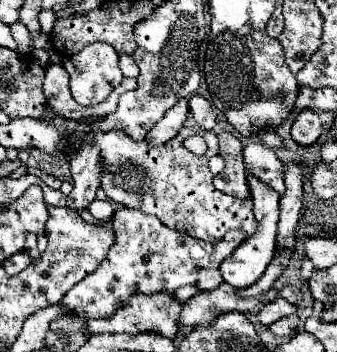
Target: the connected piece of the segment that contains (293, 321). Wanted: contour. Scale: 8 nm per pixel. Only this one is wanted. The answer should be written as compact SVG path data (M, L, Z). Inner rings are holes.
M295 314L291 316L285 316L285 318L279 318L277 322L269 324L269 330L275 334L275 336L289 336L299 324L299 318Z

